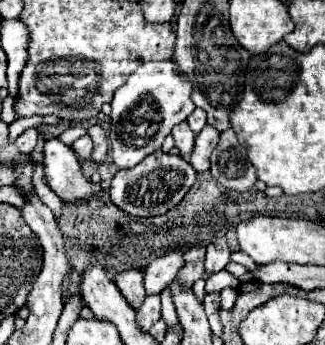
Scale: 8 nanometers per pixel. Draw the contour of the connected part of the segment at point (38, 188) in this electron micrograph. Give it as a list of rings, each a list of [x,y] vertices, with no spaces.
[[[39,139],[37,146],[32,153],[36,163],[32,181],[36,193],[39,195],[43,203],[47,205],[49,208],[51,208],[51,210],[55,214],[55,219],[57,221],[59,215],[61,214],[61,208],[63,204],[60,198],[51,190],[51,188],[48,185],[46,185],[44,181],[44,162],[43,162],[44,144],[45,144],[45,140]]]

